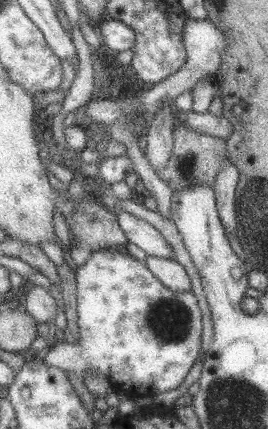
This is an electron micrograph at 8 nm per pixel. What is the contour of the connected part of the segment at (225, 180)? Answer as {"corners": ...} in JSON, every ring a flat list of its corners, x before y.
{"corners":[[224,160,222,169,218,172,212,186,216,211,221,224,223,224,226,236,235,234,235,227,237,227,235,212,236,198,234,195,237,179,238,172,235,166,228,160]]}

